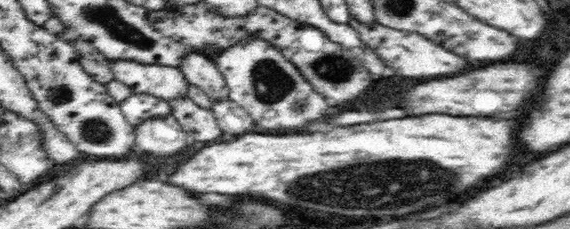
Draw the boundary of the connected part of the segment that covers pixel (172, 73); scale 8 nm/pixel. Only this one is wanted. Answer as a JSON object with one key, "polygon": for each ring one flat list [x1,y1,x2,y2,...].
{"polygon":[[111,62,111,70,115,78,133,88,135,94,151,94,163,100,188,97,190,82,177,68,143,66,137,62]]}

